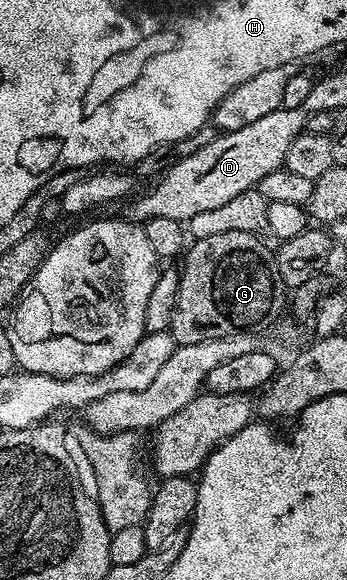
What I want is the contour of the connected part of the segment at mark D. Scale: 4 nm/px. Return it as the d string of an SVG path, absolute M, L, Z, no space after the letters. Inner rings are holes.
M281 107L270 111L270 115L257 119L255 123L246 123L246 127L242 127L238 131L233 133L221 132L216 135L220 137L206 142L201 149L186 154L181 161L174 162L165 171L164 178L149 193L142 197L140 197L141 195L135 196L132 200L129 200L123 206L123 208L125 207L124 213L122 213L123 220L143 223L150 219L174 219L186 223L202 211L214 211L214 207L222 207L222 203L230 203L230 199L234 199L234 195L242 195L247 189L257 188L260 180L283 166L286 151L290 151L290 143L294 143L294 139L298 139L298 135L307 130L308 120L312 112L313 110L308 107L302 109Z

